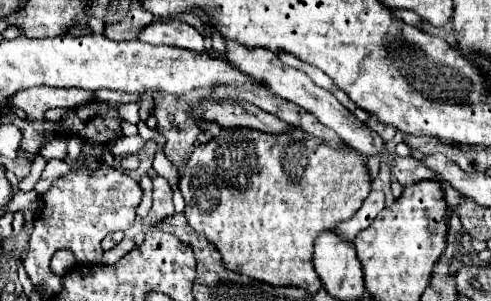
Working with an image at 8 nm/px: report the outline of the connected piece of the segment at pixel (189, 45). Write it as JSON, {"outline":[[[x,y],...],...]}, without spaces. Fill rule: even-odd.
{"outline":[[[178,19],[154,21],[140,33],[140,41],[146,41],[150,45],[174,45],[196,53],[204,51],[202,35],[192,25]]]}

